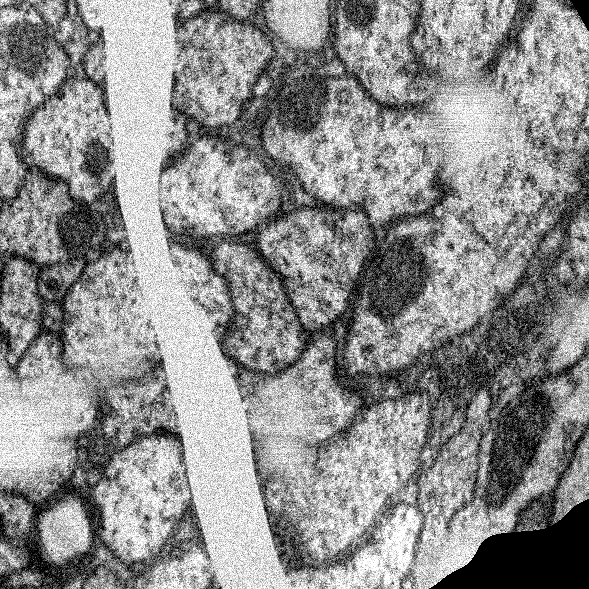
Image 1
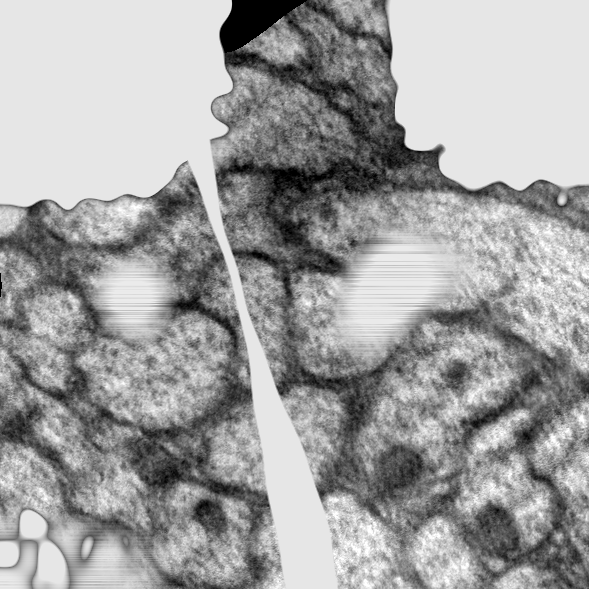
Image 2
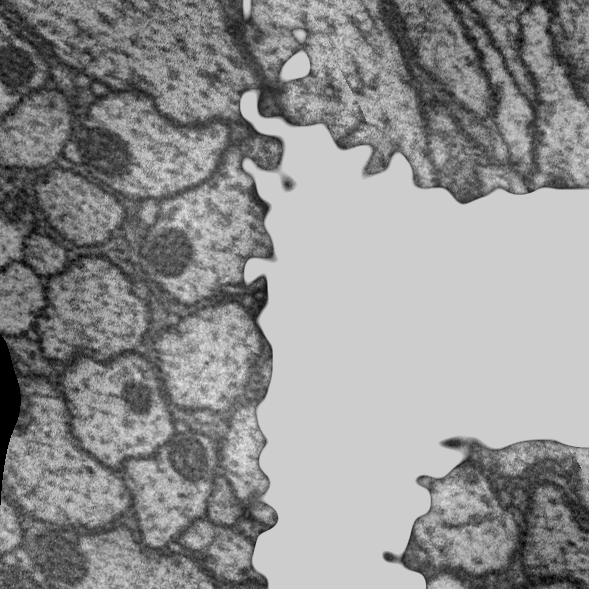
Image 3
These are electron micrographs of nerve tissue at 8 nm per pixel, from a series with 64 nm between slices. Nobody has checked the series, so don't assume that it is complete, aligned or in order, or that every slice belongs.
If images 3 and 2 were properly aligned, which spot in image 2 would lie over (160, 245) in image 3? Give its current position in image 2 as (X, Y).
(402, 478)

